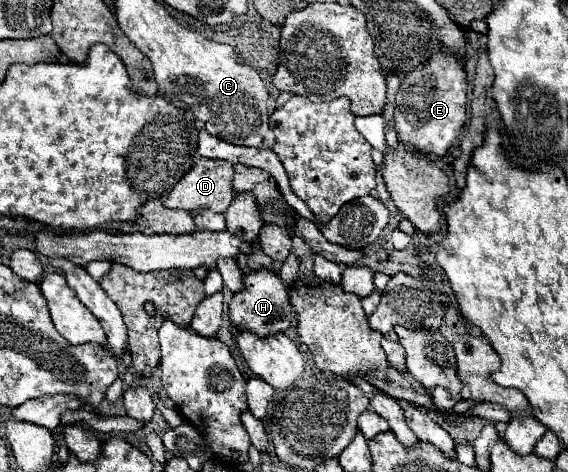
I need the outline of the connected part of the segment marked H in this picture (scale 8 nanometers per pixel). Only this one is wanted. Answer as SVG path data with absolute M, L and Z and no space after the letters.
M257 270L255 274L243 276L245 290L239 294L233 294L233 300L229 304L229 322L235 328L245 328L261 338L267 338L277 332L285 332L291 324L291 304L289 294L281 278L269 270Z

